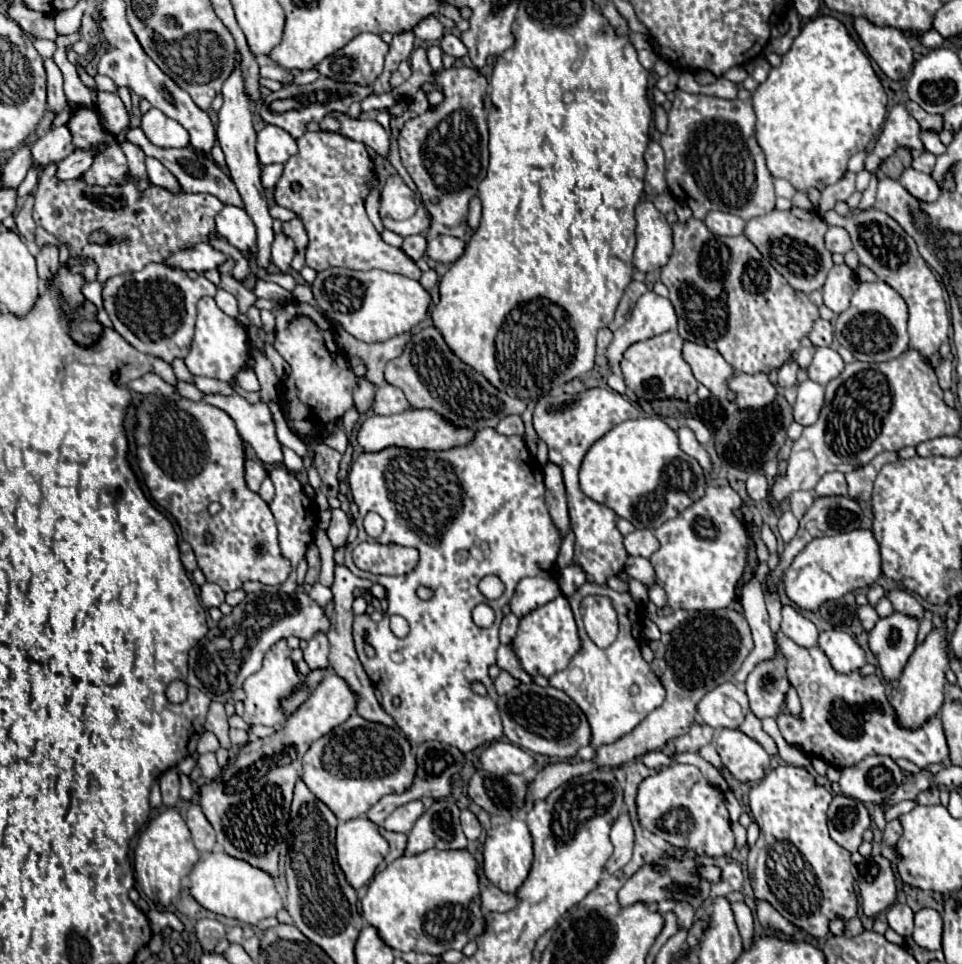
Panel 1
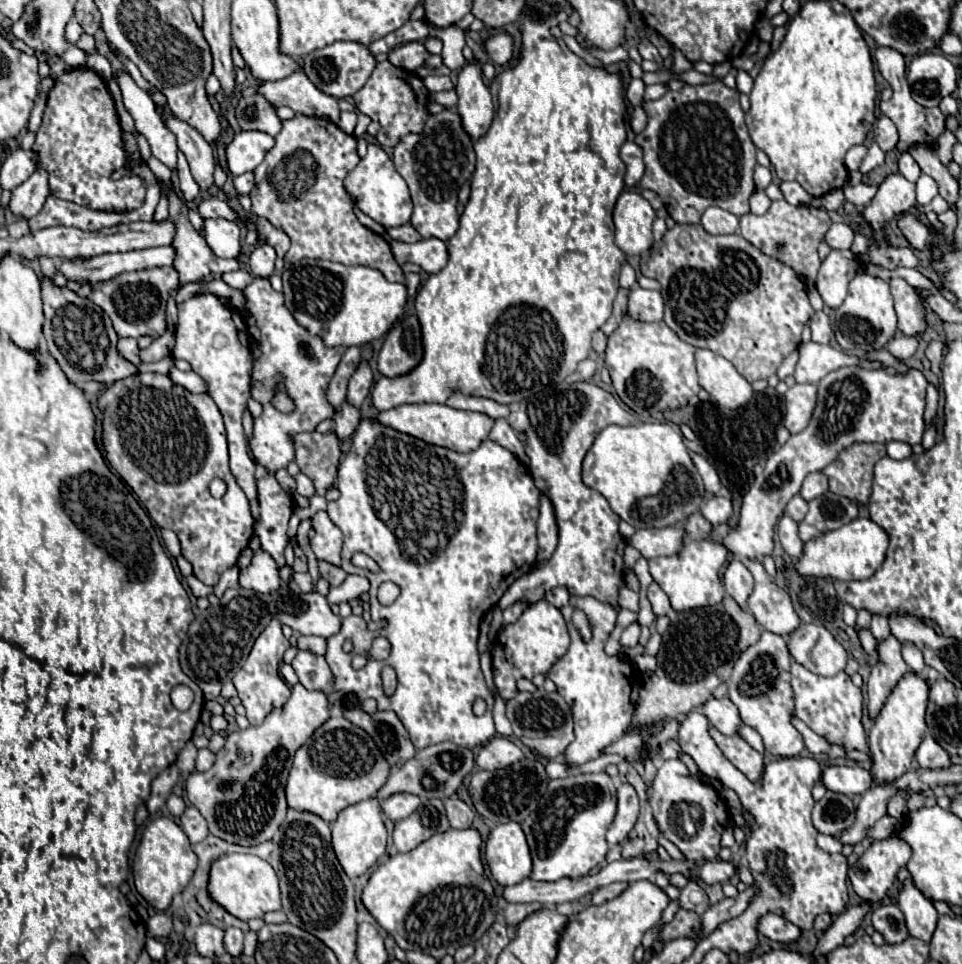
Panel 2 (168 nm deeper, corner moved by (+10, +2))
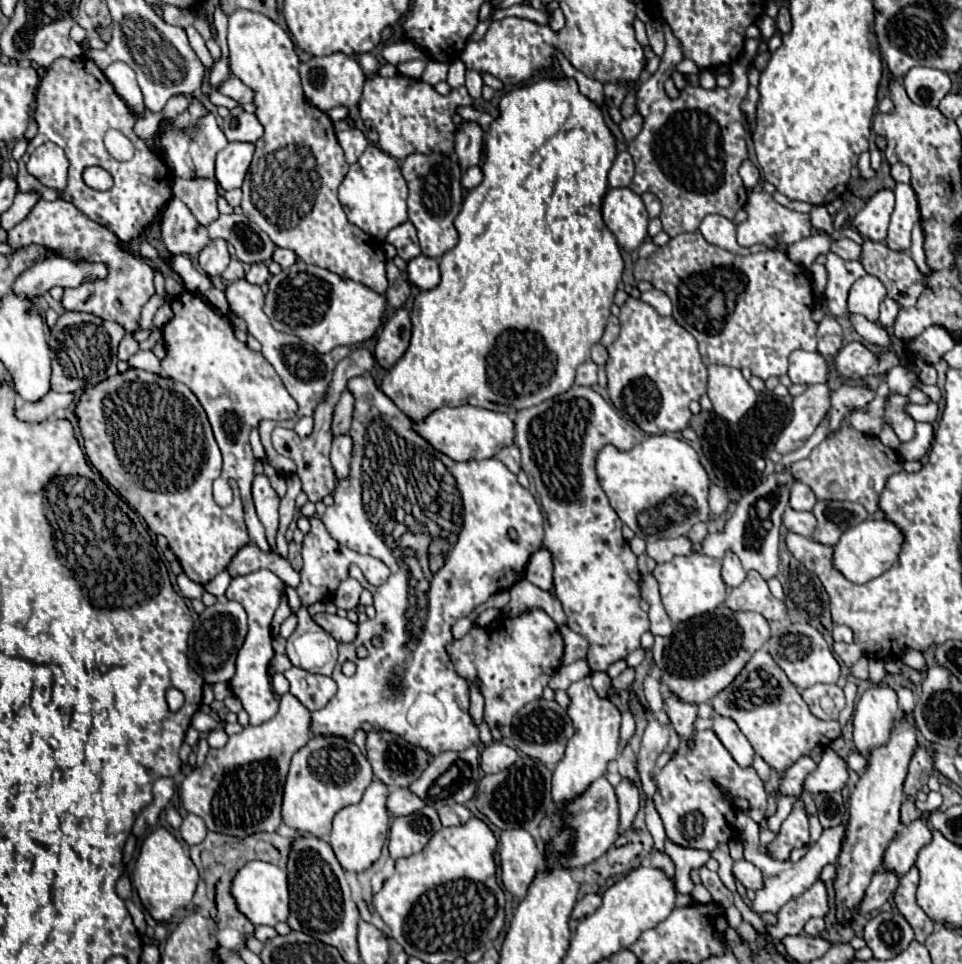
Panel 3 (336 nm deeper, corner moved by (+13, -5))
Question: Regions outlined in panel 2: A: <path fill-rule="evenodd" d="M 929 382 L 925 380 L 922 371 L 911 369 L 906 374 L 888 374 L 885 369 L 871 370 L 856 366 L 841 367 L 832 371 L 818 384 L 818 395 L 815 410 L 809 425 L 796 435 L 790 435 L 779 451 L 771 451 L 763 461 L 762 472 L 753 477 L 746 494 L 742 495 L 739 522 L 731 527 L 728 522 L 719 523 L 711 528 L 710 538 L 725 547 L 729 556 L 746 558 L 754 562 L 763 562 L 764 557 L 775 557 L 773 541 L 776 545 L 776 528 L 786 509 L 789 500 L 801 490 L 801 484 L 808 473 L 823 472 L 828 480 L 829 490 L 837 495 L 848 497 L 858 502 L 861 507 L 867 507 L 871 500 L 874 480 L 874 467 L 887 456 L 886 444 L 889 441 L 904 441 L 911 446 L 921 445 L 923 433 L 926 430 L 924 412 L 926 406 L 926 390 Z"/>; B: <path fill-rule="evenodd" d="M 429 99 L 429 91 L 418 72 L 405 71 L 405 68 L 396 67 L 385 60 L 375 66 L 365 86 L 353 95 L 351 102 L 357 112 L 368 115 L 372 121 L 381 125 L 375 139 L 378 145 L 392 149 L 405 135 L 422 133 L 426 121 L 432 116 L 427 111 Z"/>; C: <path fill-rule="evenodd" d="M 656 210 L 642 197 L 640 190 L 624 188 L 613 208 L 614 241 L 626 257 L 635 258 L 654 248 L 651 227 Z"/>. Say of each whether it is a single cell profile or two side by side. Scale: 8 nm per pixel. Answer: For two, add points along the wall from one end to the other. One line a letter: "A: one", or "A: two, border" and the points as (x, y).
A: two, border (886, 443), (876, 441), (853, 442), (843, 448), (822, 471)
B: one
C: one

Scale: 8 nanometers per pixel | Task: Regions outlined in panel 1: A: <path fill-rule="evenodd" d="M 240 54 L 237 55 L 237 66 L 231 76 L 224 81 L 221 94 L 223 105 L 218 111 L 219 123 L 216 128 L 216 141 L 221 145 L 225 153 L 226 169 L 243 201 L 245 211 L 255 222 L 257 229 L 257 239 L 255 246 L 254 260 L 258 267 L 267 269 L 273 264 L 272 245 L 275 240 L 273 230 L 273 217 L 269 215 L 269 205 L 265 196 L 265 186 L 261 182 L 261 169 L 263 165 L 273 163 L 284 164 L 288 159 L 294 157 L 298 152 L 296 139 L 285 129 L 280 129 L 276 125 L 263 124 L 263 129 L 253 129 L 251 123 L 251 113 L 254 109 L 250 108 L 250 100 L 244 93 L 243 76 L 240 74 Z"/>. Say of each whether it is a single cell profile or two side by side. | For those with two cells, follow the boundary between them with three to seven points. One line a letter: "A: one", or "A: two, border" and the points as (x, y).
A: two, border (257, 129), (255, 150), (261, 166)

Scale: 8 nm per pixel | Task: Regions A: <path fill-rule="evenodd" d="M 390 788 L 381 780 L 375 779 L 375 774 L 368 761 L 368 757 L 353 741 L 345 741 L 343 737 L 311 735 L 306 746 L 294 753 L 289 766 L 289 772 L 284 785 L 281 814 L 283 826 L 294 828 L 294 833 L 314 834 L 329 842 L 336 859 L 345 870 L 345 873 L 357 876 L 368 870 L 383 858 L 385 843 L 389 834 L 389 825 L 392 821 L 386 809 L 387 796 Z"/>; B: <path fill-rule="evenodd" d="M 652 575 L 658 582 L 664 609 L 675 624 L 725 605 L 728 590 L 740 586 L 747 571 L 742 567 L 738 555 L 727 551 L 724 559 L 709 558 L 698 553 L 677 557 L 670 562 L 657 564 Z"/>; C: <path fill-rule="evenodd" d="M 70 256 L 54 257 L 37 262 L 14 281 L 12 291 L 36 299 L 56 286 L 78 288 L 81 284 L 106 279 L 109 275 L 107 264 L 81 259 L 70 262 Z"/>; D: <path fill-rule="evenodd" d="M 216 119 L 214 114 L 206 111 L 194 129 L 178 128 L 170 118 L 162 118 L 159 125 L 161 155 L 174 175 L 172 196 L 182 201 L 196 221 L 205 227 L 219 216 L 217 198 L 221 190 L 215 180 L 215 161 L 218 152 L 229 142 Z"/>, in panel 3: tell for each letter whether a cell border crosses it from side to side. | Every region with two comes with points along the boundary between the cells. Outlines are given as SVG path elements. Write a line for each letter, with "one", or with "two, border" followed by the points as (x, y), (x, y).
A: two, border (375, 779), (356, 803), (342, 807), (333, 816), (329, 841)
B: two, border (721, 559), (720, 576), (728, 589)
C: one
D: two, border (174, 176), (177, 174), (187, 178), (203, 176), (214, 179)

